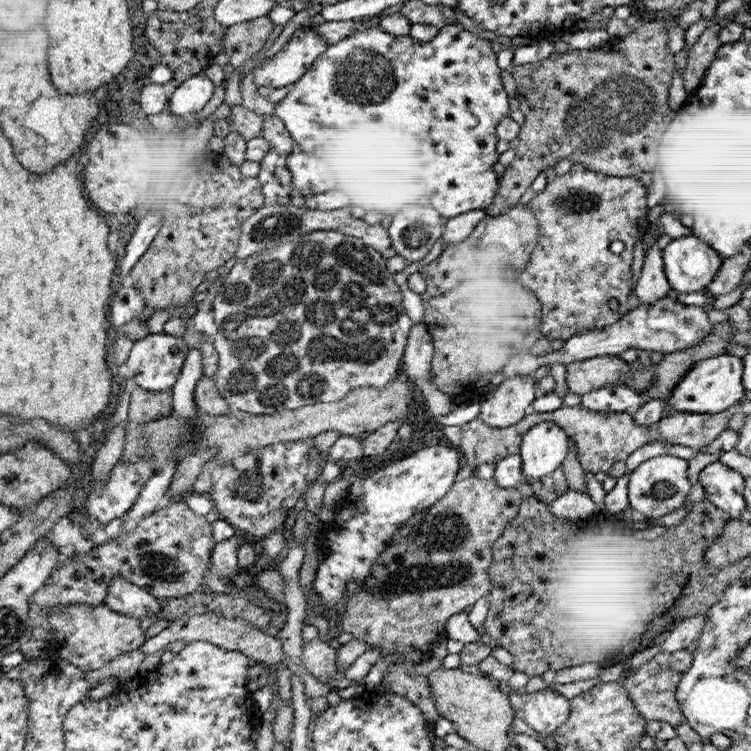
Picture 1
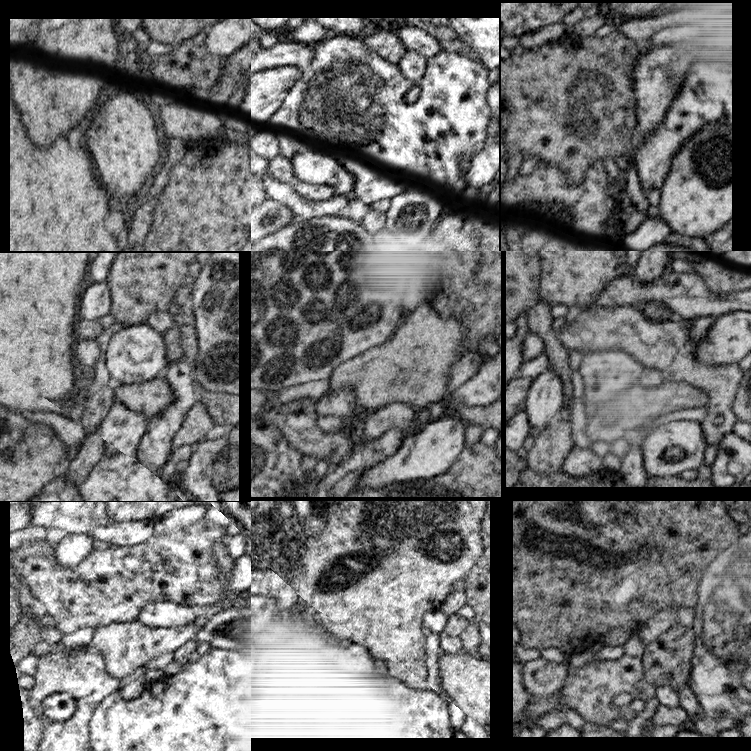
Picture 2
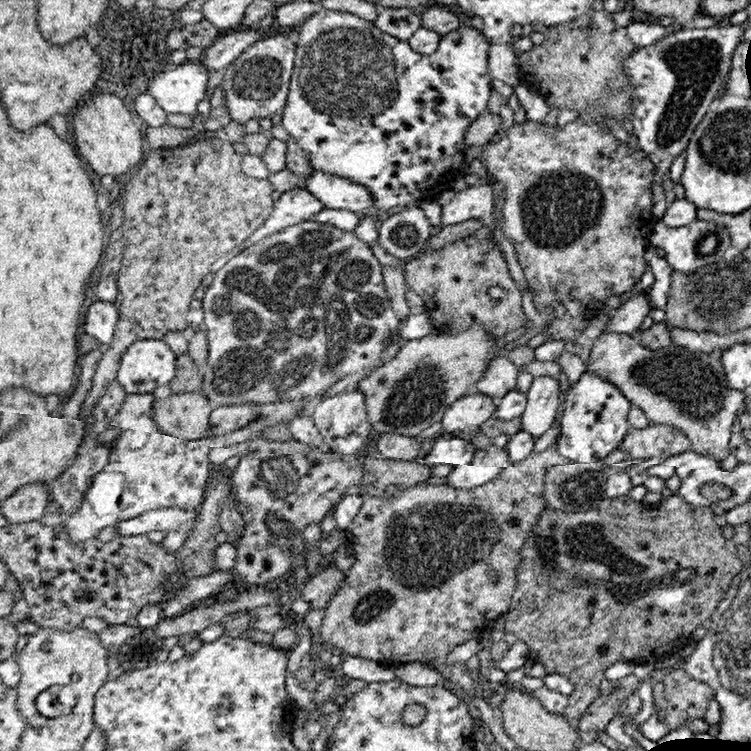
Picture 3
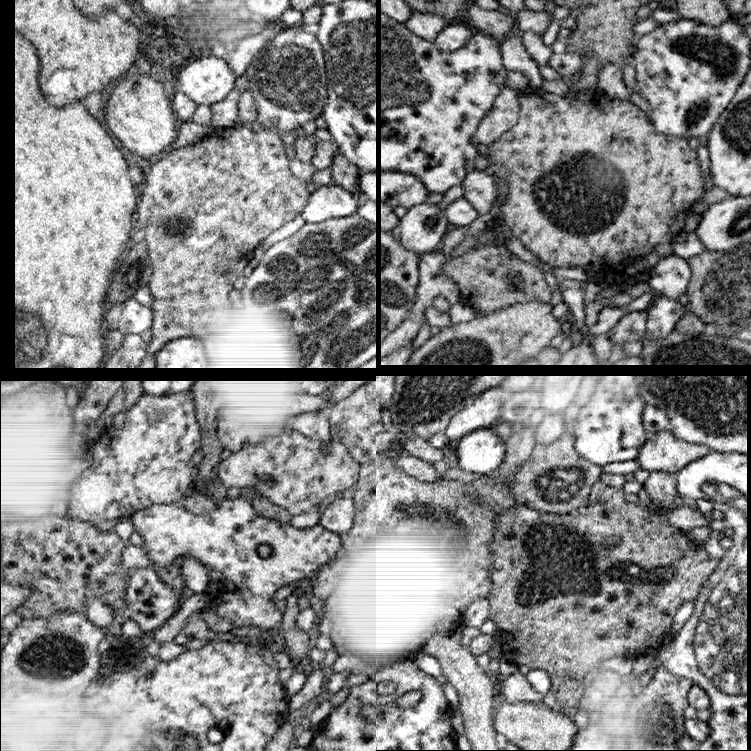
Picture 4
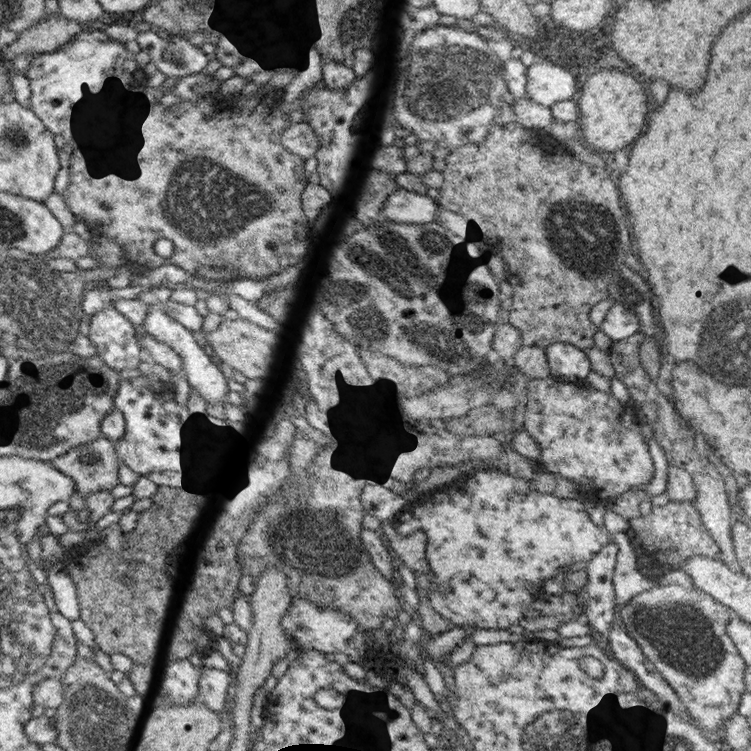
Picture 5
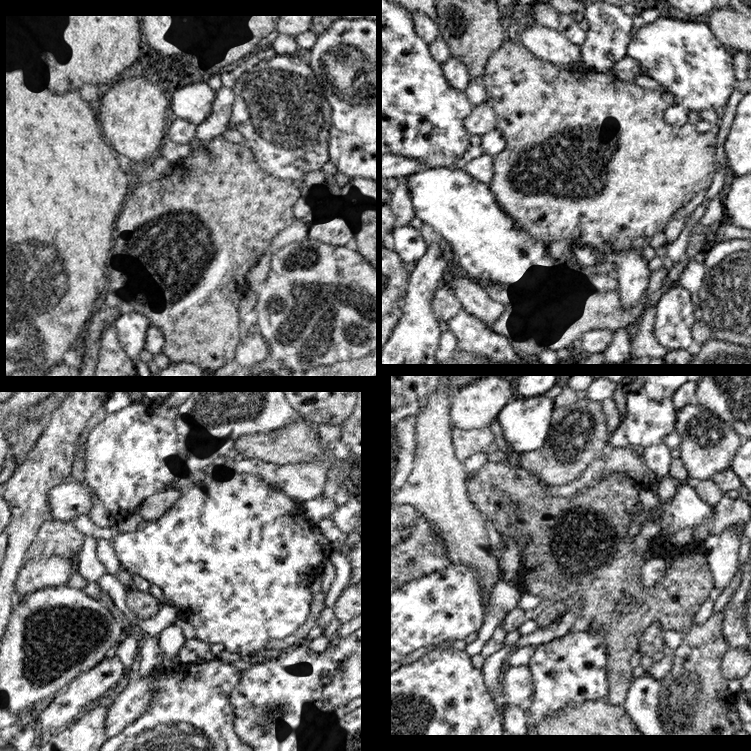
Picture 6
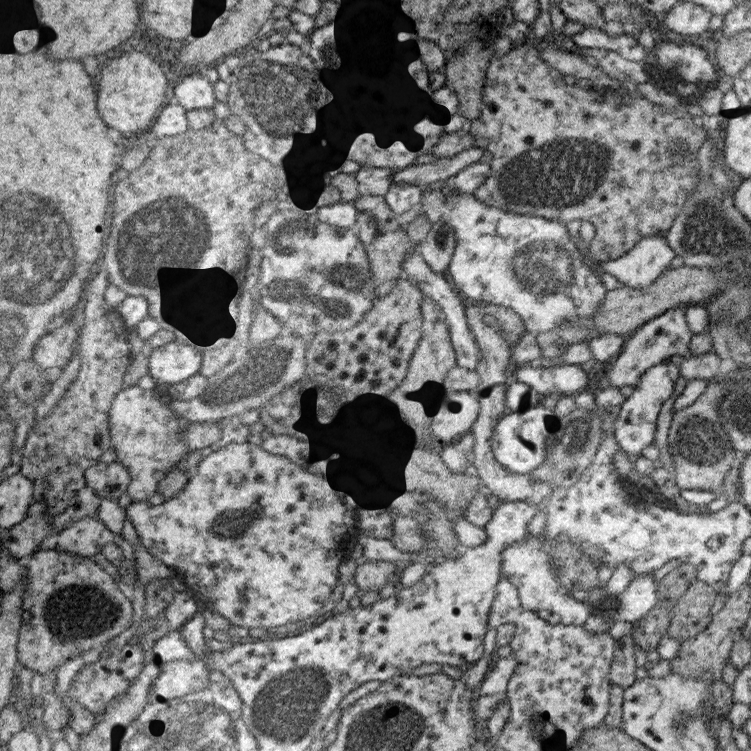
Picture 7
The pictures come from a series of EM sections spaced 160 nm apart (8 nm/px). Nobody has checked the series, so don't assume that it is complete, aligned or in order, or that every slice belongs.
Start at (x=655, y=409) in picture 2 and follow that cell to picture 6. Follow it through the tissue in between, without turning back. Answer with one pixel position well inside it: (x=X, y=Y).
(x=707, y=444)

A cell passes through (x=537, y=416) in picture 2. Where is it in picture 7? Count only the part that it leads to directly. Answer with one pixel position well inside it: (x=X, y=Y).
(x=646, y=263)

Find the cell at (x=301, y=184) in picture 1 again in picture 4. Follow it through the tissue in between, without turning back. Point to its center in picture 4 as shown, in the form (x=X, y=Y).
(x=394, y=189)

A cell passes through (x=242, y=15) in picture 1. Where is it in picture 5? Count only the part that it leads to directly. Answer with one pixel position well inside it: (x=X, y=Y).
(x=451, y=0)

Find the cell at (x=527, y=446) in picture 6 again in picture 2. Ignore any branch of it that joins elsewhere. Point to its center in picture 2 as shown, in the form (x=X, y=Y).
(x=433, y=451)

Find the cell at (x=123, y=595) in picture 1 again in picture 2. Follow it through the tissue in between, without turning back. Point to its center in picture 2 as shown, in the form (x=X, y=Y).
(x=158, y=615)

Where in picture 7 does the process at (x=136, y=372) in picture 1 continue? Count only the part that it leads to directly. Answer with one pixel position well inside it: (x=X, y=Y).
(x=175, y=362)

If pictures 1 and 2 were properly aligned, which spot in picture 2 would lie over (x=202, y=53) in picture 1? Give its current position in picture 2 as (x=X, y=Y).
(x=192, y=85)

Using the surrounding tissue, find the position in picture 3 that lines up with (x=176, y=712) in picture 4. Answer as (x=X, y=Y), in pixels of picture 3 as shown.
(x=193, y=709)

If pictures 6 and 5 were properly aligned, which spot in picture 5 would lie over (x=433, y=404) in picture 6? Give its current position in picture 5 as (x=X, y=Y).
(x=299, y=410)

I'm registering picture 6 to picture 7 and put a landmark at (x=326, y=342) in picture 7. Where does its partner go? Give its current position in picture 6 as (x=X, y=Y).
(x=332, y=357)

